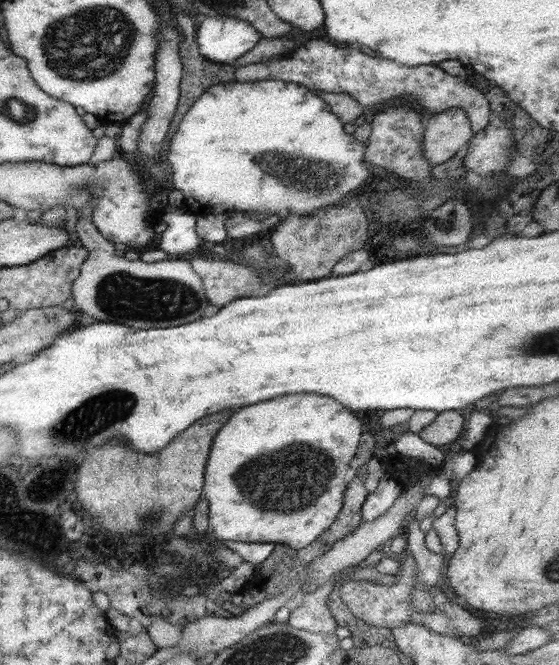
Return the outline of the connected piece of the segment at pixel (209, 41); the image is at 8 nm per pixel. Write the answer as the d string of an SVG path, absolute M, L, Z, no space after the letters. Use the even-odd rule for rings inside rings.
M208 18L198 28L200 54L220 64L234 64L263 37L248 22L238 18Z

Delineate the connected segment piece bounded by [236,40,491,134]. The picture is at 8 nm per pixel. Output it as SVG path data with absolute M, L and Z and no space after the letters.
M310 40L290 57L272 57L260 63L238 68L236 80L238 82L244 82L244 80L246 82L290 81L307 86L311 90L350 94L364 108L388 107L396 98L406 102L412 100L422 112L428 113L429 116L448 110L448 108L460 108L466 112L475 134L482 132L491 123L488 99L482 91L468 85L463 77L451 76L436 65L405 66L396 60L370 58L357 47L340 48L334 44L334 42L324 42L324 40Z

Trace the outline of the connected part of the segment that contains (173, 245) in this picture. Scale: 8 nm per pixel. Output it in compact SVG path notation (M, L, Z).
M168 204L161 210L160 219L167 224L160 236L160 249L172 258L192 256L190 252L199 248L201 239L197 234L197 216Z

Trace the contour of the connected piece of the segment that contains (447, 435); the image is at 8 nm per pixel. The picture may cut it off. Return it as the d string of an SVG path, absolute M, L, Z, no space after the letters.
M460 409L439 412L435 421L426 425L419 434L424 440L440 447L453 443L462 436L466 424L466 418L460 414Z

